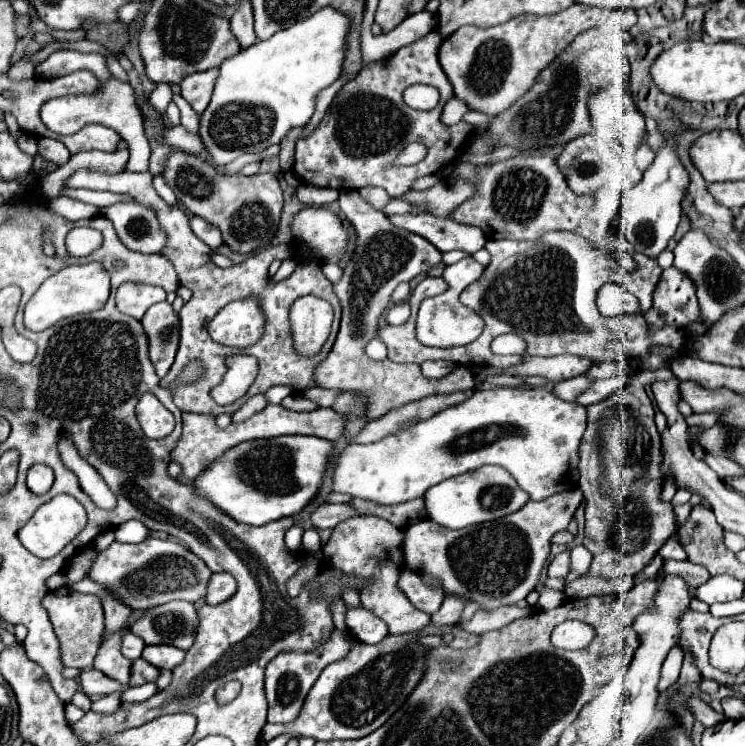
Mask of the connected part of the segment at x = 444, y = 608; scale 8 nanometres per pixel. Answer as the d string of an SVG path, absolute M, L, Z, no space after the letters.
M446 596L440 610L432 614L432 626L452 626L460 620L464 608L464 600L454 598L454 596Z

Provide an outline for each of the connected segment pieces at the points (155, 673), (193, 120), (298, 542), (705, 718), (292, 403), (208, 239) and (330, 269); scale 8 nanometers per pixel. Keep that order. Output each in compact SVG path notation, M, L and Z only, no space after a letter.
M134 660L132 662L132 686L142 686L146 682L156 682L156 678L160 676L160 670L154 668L152 664L148 664L146 660Z
M174 96L174 102L178 104L180 114L182 114L182 122L180 122L180 124L182 124L188 132L196 134L196 132L198 132L198 114L192 110L192 106L190 106L182 96Z
M292 526L292 528L286 532L286 546L288 546L292 552L300 552L300 550L302 550L302 534L304 534L304 528L302 528L302 526Z
M692 698L692 700L690 700L690 706L692 706L692 712L694 712L696 720L702 722L704 728L710 728L710 726L714 726L714 724L718 724L718 722L724 720L724 714L712 710L712 708L710 708L708 704L704 704L700 698Z
M288 396L282 400L282 406L288 410L316 410L316 408L320 408L316 402L302 398L302 396Z
M190 216L190 228L192 228L192 232L194 232L202 242L206 242L210 248L218 248L218 246L222 244L220 230L214 228L212 224L208 224L206 220L202 220L200 216Z
M327 263L324 264L321 269L325 277L332 283L336 283L340 278L342 278L343 271L337 264Z

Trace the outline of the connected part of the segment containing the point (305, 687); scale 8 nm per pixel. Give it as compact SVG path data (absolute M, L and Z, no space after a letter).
M334 630L328 644L320 648L320 652L288 652L288 654L278 654L268 666L266 666L266 698L268 698L267 721L274 724L288 724L294 722L302 710L304 698L308 696L310 688L314 686L316 678L320 672L330 664L346 656L350 650L350 642L340 630Z

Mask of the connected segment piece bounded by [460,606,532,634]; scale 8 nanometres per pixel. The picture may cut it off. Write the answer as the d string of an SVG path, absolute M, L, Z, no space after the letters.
M502 606L494 612L478 610L470 622L460 622L460 626L462 626L462 630L474 632L474 634L484 634L484 632L502 628L502 626L514 622L516 618L526 618L530 614L532 614L532 608L518 608L518 606Z

